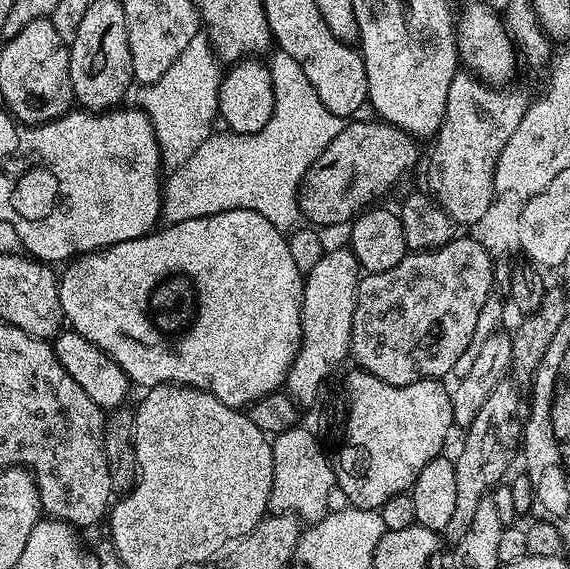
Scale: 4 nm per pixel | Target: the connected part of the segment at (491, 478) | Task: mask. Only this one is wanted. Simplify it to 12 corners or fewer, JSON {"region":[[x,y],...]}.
{"region":[[497,382],[465,429],[445,533],[465,538],[504,483],[524,426],[518,387]]}

